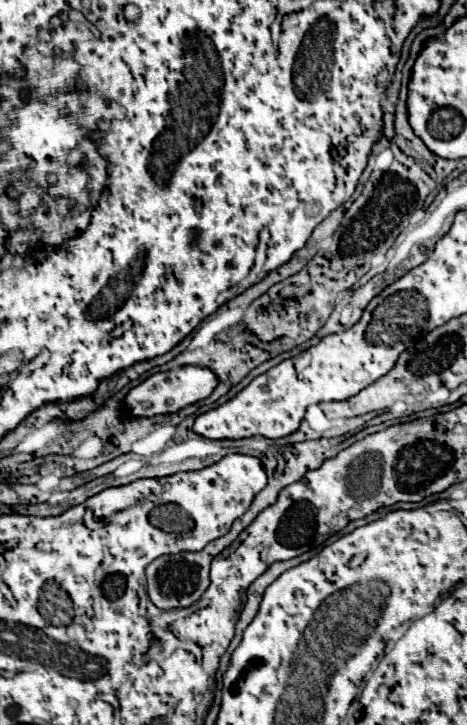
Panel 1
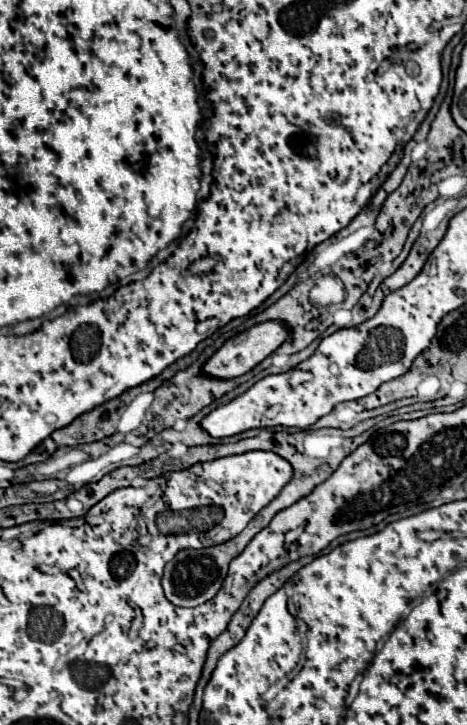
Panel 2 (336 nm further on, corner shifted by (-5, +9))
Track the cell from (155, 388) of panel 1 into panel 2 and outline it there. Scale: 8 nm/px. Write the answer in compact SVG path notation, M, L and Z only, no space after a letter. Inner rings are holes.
M265 321L259 325L253 325L251 329L227 339L227 343L205 363L207 375L217 375L217 379L233 379L249 369L253 369L257 363L261 363L265 357L269 357L275 349L279 349L289 335L289 329L279 321Z

